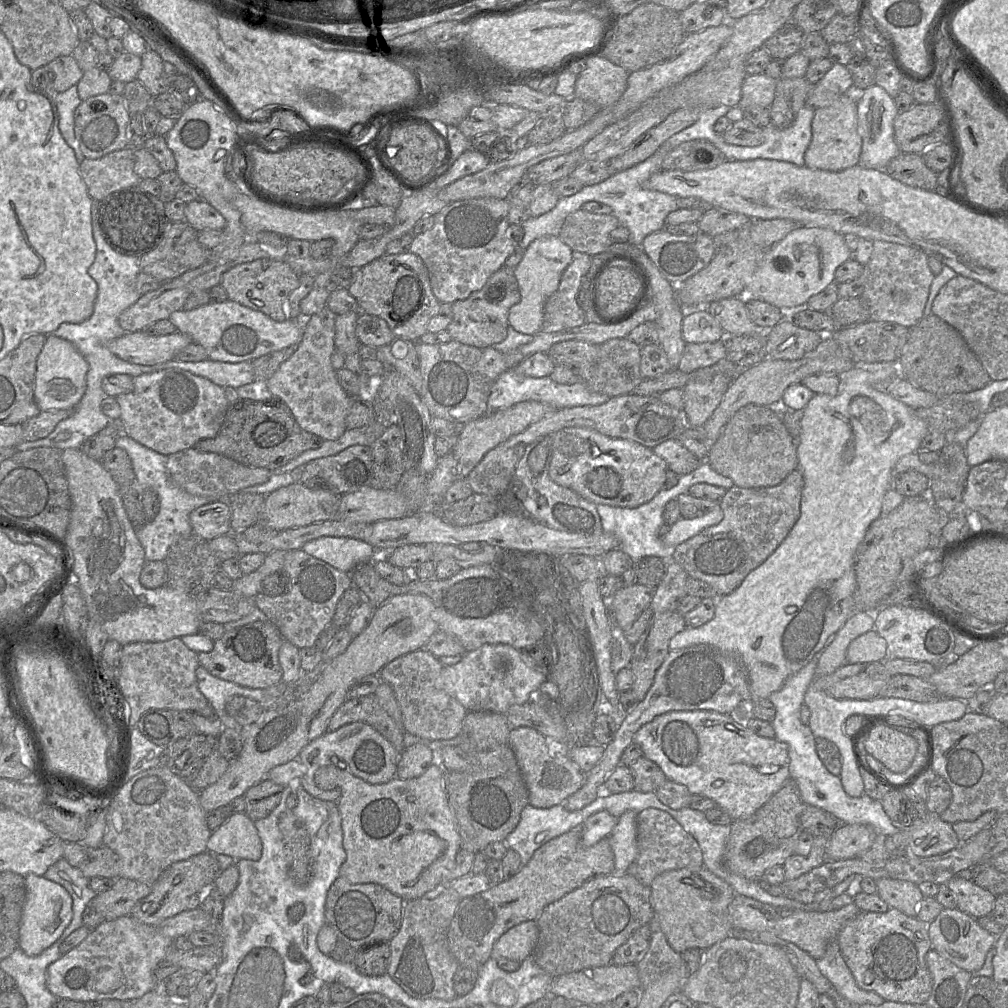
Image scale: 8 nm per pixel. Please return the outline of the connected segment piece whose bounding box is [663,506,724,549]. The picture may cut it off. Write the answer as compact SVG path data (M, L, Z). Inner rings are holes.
M717 506L703 516L681 518L670 525L669 531L663 536L663 541L666 546L673 549L682 542L700 533L705 528L720 523L723 516L722 509L720 506Z

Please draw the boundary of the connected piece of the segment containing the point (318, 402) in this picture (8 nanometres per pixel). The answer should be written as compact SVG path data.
M328 307L310 317L303 318L303 335L294 353L284 361L276 372L266 380L267 388L273 396L280 398L290 409L297 423L306 431L323 440L334 440L346 431L346 417L355 397L346 392L337 379L336 370L331 363L335 347L335 314Z

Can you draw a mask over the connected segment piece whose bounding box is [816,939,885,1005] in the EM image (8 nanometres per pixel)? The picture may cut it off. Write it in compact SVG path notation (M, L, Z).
M837 939L830 943L825 955L816 963L821 974L847 1000L856 1004L872 1005L880 1005L885 1001L876 993L858 987L841 955Z

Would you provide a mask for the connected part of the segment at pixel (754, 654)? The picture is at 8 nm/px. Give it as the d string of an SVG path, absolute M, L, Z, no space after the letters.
M898 362L859 364L838 376L839 386L836 394L814 394L800 412L800 434L797 438L796 448L798 468L803 475L804 485L800 500L800 516L797 522L775 551L761 565L752 570L733 592L716 599L715 613L710 621L696 628L685 628L673 636L669 642L669 651L698 644L708 644L721 653L736 659L745 668L749 678L750 700L745 700L749 704L767 699L770 694L779 690L789 677L808 664L815 656L819 656L827 645L827 639L831 635L835 635L855 613L853 593L856 588L854 565L857 548L870 524L881 516L884 495L890 488L893 488L893 469L896 463L903 456L918 452L922 440L929 433L927 423L916 414L915 409L884 393L888 381L893 377L900 376Z

